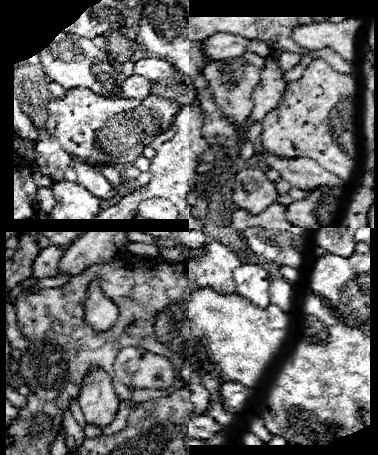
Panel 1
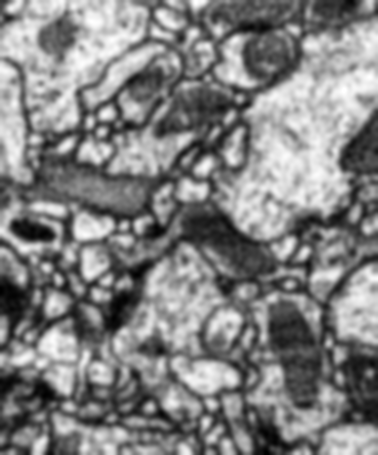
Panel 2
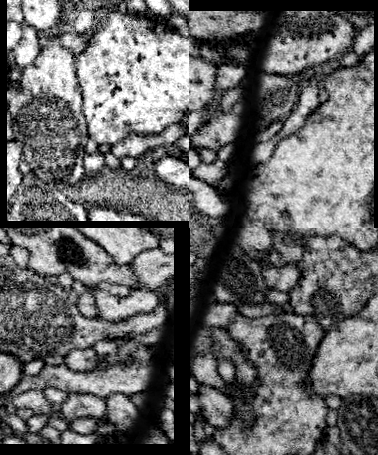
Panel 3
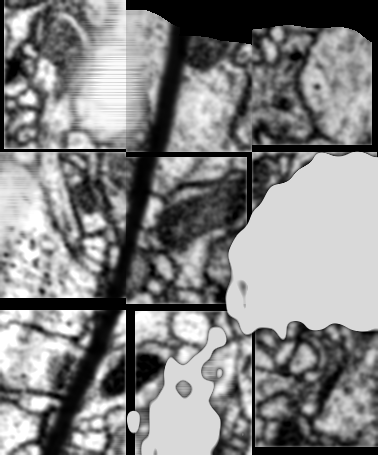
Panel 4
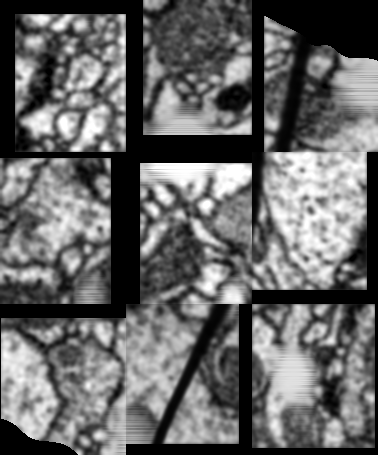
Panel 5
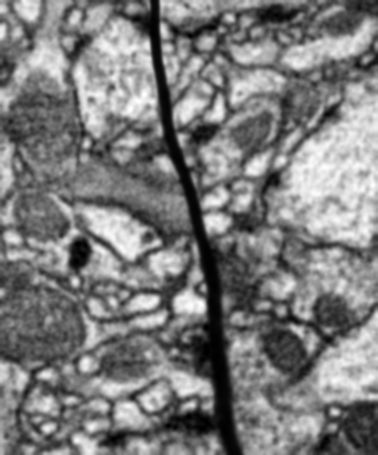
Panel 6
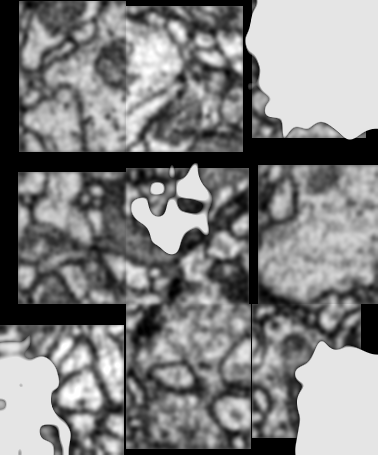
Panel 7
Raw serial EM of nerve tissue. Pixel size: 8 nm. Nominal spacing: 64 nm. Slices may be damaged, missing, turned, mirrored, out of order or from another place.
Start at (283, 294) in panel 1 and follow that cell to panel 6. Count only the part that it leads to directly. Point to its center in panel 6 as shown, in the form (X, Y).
(219, 197)

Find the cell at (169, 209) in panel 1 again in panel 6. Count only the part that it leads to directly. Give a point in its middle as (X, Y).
(166, 264)

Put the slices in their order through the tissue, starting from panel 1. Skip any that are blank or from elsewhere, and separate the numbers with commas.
1, 7, 2, 4, 5, 3, 6

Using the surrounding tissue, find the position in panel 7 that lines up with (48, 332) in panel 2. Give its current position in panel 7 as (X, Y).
(72, 380)

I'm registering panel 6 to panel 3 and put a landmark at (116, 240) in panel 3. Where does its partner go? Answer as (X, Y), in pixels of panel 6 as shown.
(125, 242)

